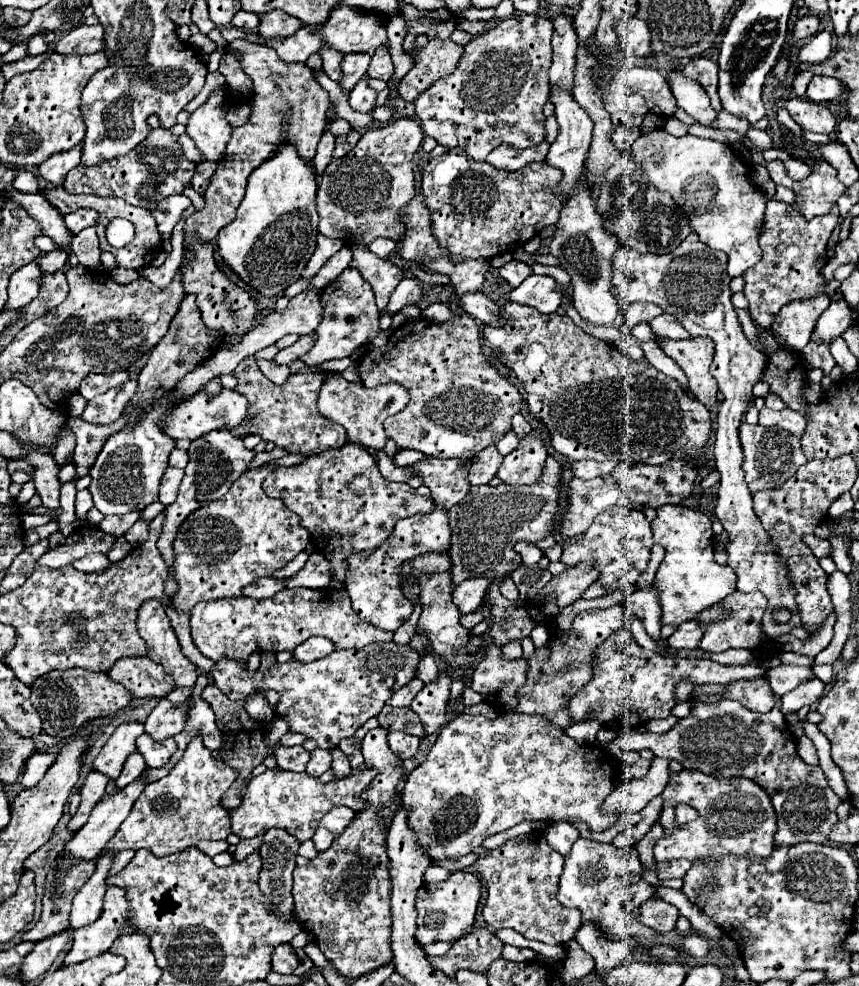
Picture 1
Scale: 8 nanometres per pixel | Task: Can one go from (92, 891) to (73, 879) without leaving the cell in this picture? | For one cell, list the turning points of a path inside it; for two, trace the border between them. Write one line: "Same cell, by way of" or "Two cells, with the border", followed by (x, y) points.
Two cells, with the border (71, 929), (69, 916), (73, 898), (94, 874), (97, 867), (96, 860)

